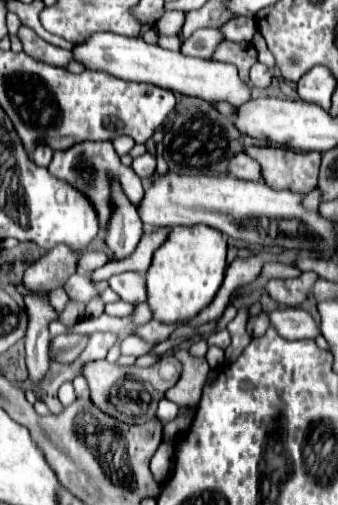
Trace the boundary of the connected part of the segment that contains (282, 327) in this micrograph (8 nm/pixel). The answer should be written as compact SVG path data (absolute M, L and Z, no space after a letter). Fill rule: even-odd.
M275 309L269 311L269 323L275 327L275 331L287 339L287 341L297 341L297 339L315 339L319 335L319 327L315 325L313 317L303 311L303 309Z

